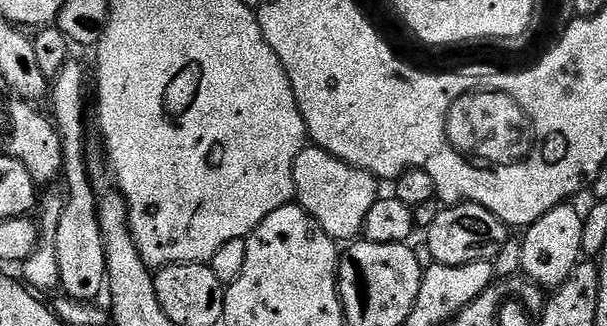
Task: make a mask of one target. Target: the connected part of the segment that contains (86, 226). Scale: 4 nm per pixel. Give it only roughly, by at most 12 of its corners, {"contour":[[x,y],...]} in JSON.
{"contour":[[78,60],[49,86],[67,185],[53,245],[66,297],[107,285],[87,167],[87,82]]}

